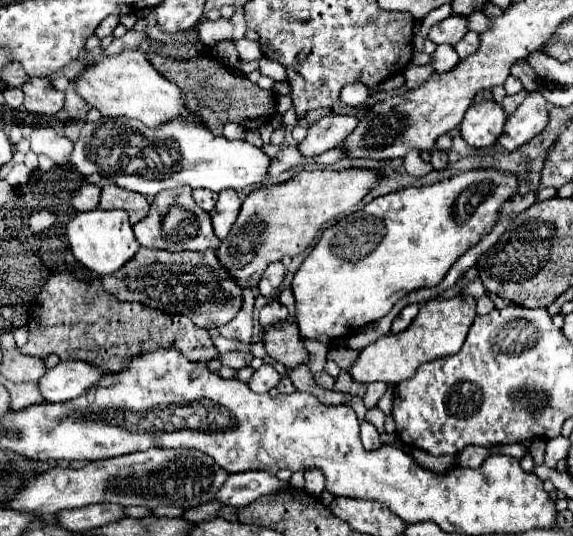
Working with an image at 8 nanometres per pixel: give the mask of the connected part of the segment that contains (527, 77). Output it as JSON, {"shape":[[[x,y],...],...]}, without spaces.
{"shape":[[[519,60],[519,62],[511,68],[511,74],[523,82],[523,88],[525,88],[525,90],[537,90],[537,88],[539,88],[537,76],[535,76],[535,72],[531,70],[531,66],[527,64],[527,60]]]}

